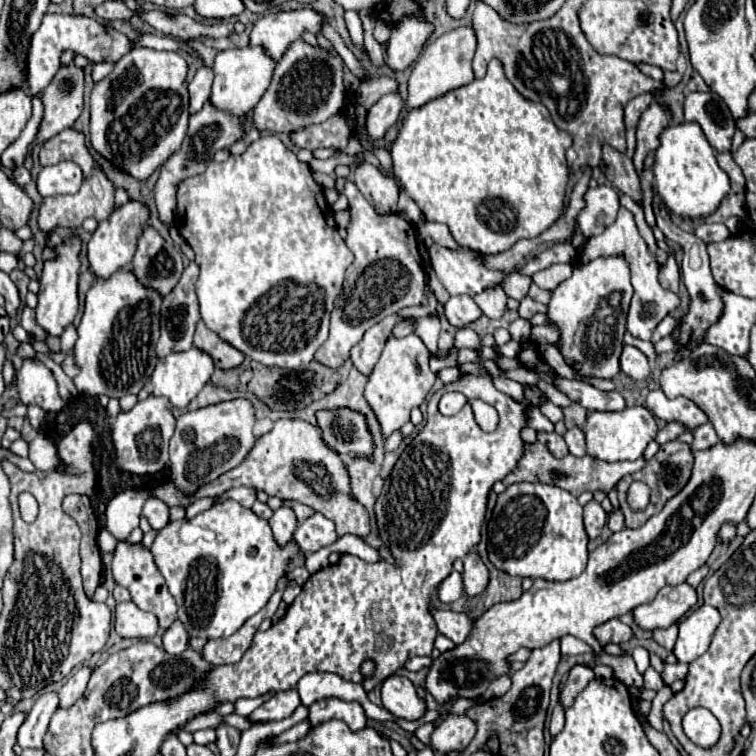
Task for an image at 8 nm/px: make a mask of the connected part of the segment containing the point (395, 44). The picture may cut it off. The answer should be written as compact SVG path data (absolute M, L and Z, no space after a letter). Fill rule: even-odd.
M405 18L391 32L391 38L385 48L385 64L395 72L411 66L421 54L423 44L431 32L433 26L429 22L421 22L417 18Z

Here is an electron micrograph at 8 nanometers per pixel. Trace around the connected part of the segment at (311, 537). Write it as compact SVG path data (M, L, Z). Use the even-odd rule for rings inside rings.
M313 514L305 522L301 522L293 534L295 542L301 546L305 554L317 552L319 548L331 546L337 540L335 524L327 520L323 514Z

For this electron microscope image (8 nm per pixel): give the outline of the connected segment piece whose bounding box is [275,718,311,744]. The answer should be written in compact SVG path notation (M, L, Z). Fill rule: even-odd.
M305 718L305 720L303 720L303 722L299 722L297 726L289 728L289 730L287 730L287 732L283 732L281 736L277 736L277 738L275 738L275 742L277 742L277 744L281 744L281 742L295 742L295 740L303 738L309 730L311 730L311 722Z

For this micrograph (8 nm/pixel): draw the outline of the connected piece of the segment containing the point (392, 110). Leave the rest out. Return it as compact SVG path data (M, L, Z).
M391 92L385 94L377 104L373 104L367 112L367 134L371 140L383 138L387 134L387 130L397 122L399 110L401 110L403 102L399 98L399 94Z

